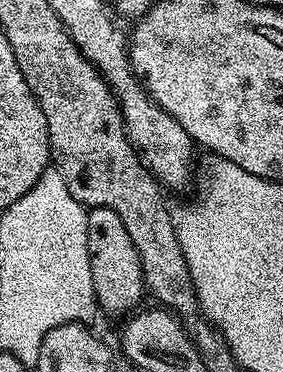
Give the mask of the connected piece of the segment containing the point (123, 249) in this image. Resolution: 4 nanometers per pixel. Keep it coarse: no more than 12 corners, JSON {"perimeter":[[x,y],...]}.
{"perimeter":[[112,209],[86,220],[94,297],[125,316],[148,291]]}

